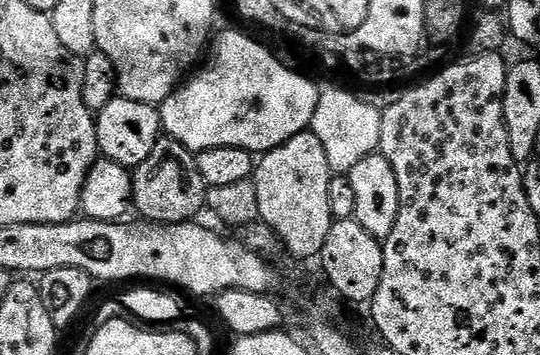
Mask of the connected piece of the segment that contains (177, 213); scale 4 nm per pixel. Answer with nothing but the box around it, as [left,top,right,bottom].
[132,136,207,224]

